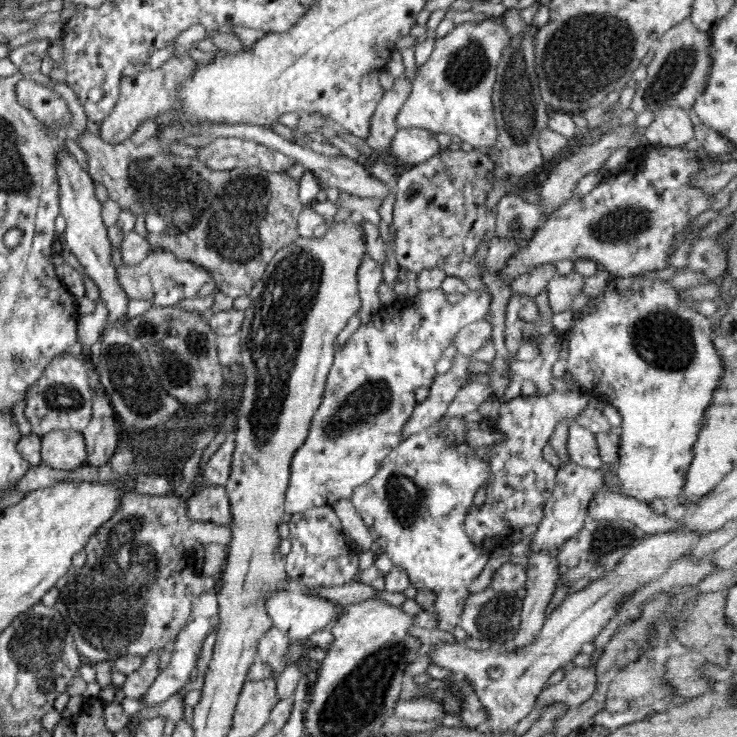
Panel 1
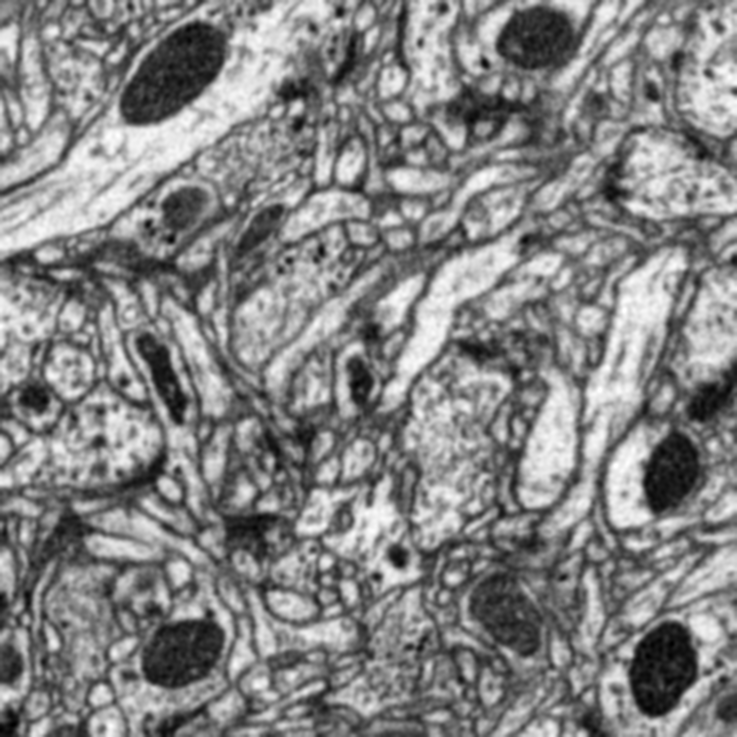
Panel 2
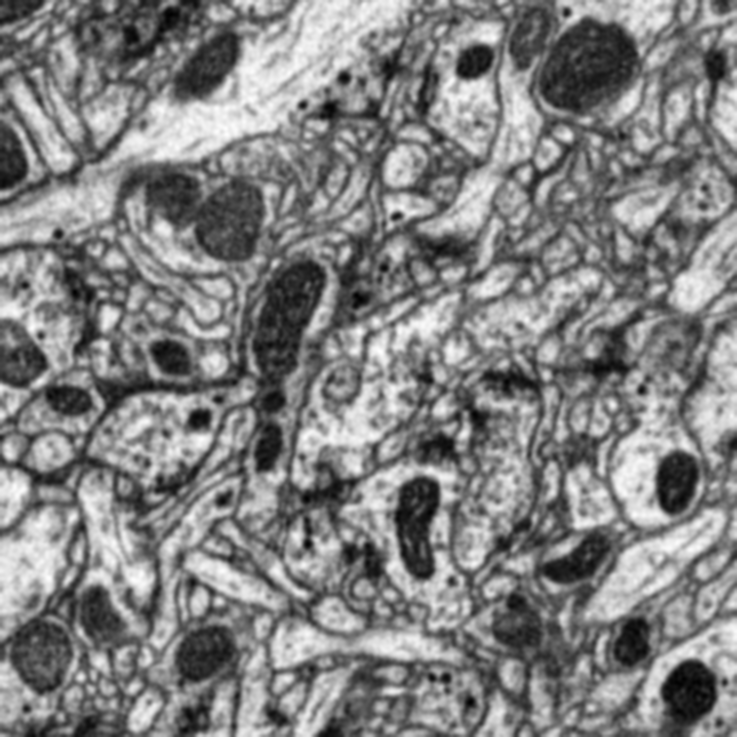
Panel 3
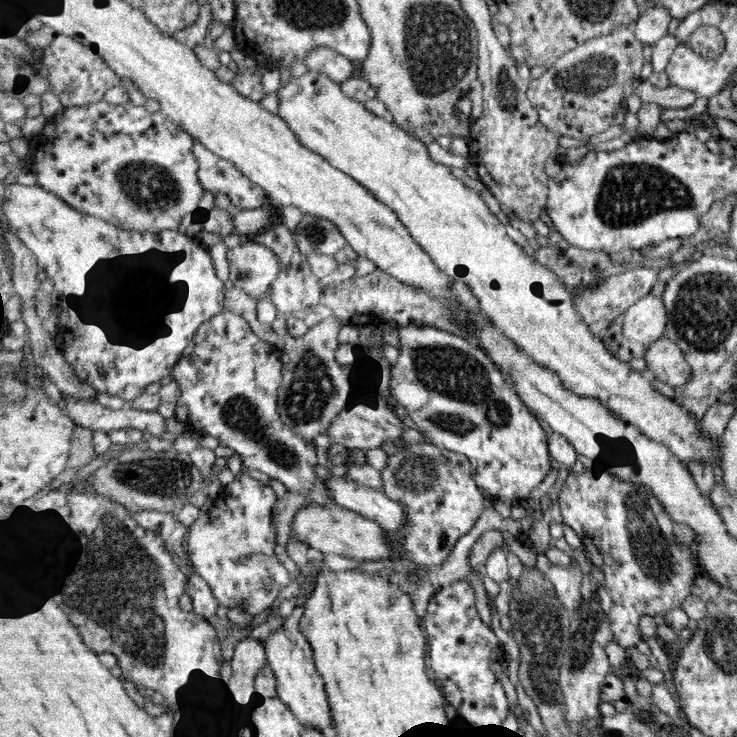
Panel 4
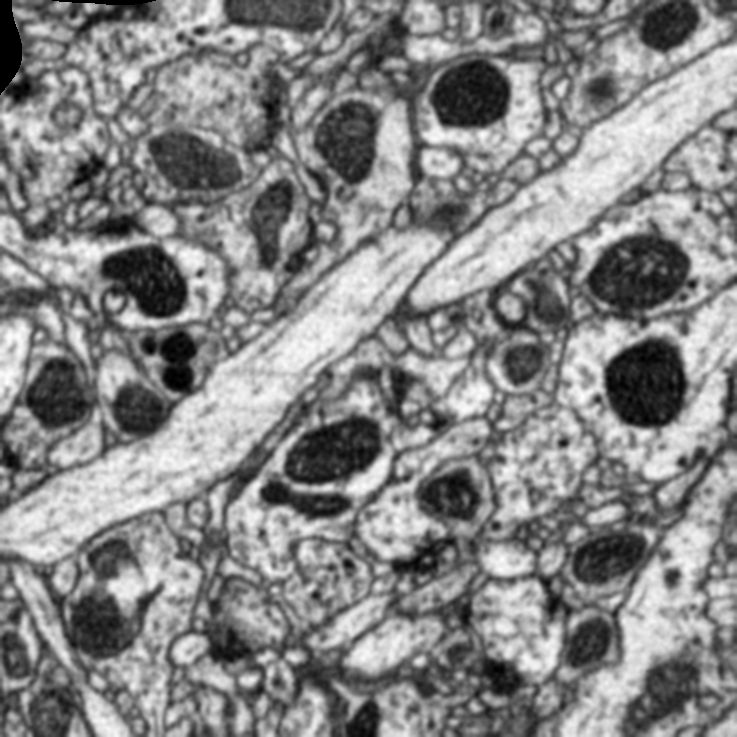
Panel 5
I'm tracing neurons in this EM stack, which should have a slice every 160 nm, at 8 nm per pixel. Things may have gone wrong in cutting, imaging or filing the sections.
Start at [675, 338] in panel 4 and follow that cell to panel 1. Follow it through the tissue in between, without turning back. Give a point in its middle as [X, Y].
[61, 400]

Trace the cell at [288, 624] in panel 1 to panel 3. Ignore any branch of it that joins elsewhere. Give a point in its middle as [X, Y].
[217, 573]

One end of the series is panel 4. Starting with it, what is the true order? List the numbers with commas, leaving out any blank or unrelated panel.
4, 5, 1, 3, 2

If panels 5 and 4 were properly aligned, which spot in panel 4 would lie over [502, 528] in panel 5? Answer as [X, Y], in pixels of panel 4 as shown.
[258, 436]

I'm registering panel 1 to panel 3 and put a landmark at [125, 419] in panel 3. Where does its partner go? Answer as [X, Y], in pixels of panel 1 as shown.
[125, 419]

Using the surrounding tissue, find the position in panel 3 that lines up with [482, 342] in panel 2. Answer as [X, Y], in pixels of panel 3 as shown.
[520, 366]

